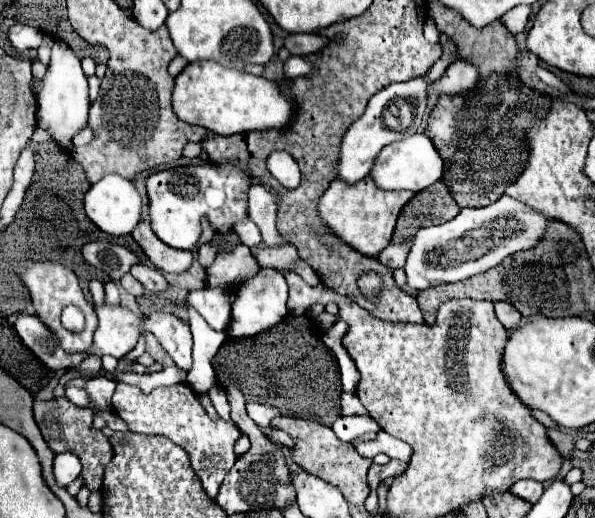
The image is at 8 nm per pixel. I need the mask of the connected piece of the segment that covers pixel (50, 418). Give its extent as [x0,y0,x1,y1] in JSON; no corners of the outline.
[34,397,114,491]

